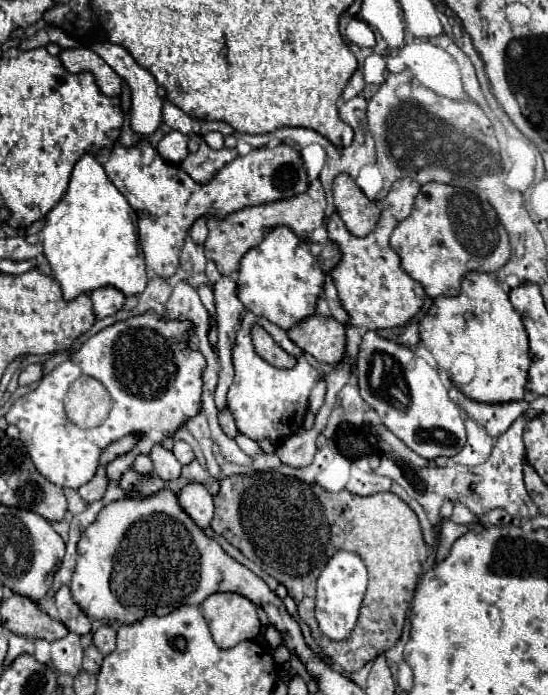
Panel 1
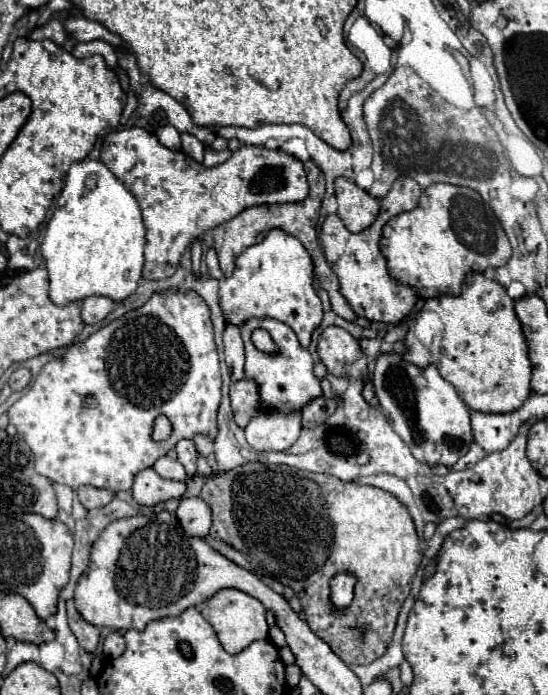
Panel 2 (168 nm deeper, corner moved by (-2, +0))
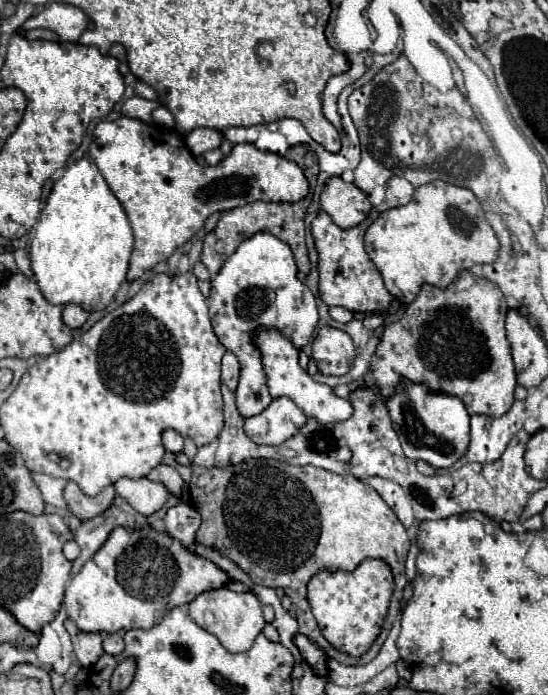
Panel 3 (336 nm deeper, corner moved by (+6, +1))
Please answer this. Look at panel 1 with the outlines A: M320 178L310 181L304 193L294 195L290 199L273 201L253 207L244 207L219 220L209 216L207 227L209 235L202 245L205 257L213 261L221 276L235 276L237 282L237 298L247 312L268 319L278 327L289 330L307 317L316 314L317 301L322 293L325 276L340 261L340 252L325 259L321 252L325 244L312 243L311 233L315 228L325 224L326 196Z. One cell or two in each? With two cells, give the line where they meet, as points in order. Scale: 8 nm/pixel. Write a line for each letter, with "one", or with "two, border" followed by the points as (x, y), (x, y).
A: two, border (309, 240), (298, 236), (287, 226), (275, 226), (239, 259), (236, 275)

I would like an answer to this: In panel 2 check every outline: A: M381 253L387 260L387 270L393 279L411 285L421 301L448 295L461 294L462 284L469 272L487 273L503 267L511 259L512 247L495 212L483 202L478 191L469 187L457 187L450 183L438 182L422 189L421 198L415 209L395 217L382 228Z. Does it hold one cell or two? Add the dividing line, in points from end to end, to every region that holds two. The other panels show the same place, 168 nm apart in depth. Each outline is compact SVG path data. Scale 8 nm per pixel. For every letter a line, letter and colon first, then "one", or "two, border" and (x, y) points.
A: one

